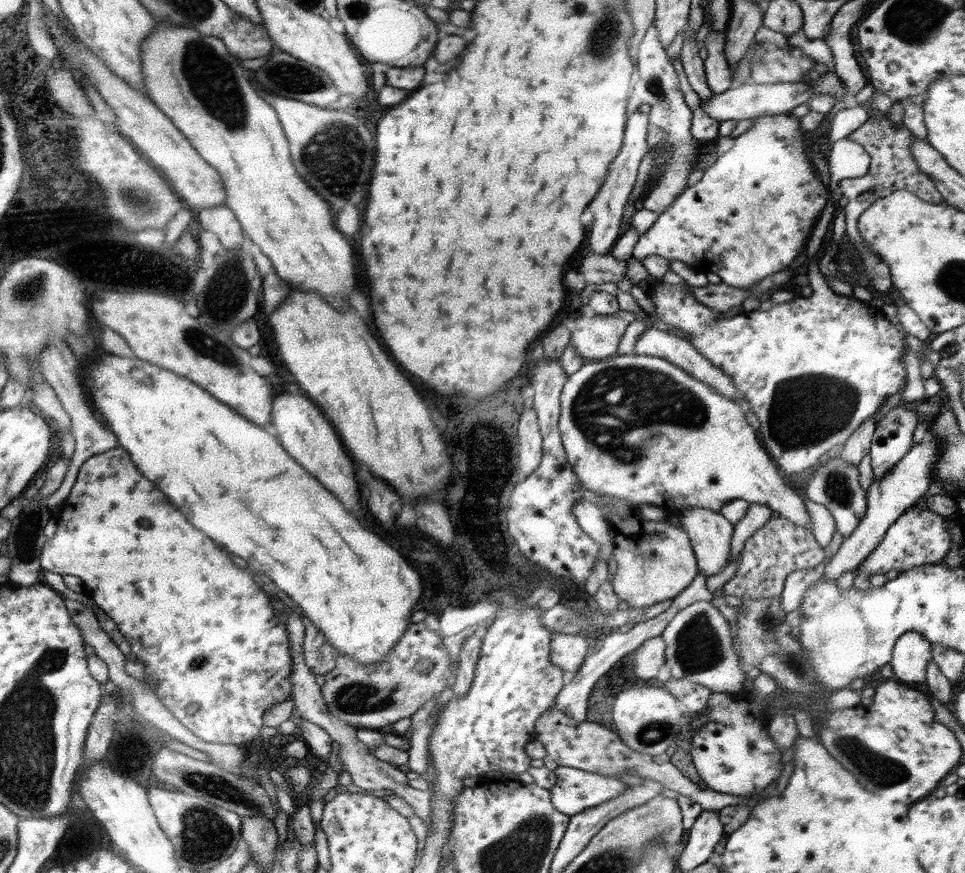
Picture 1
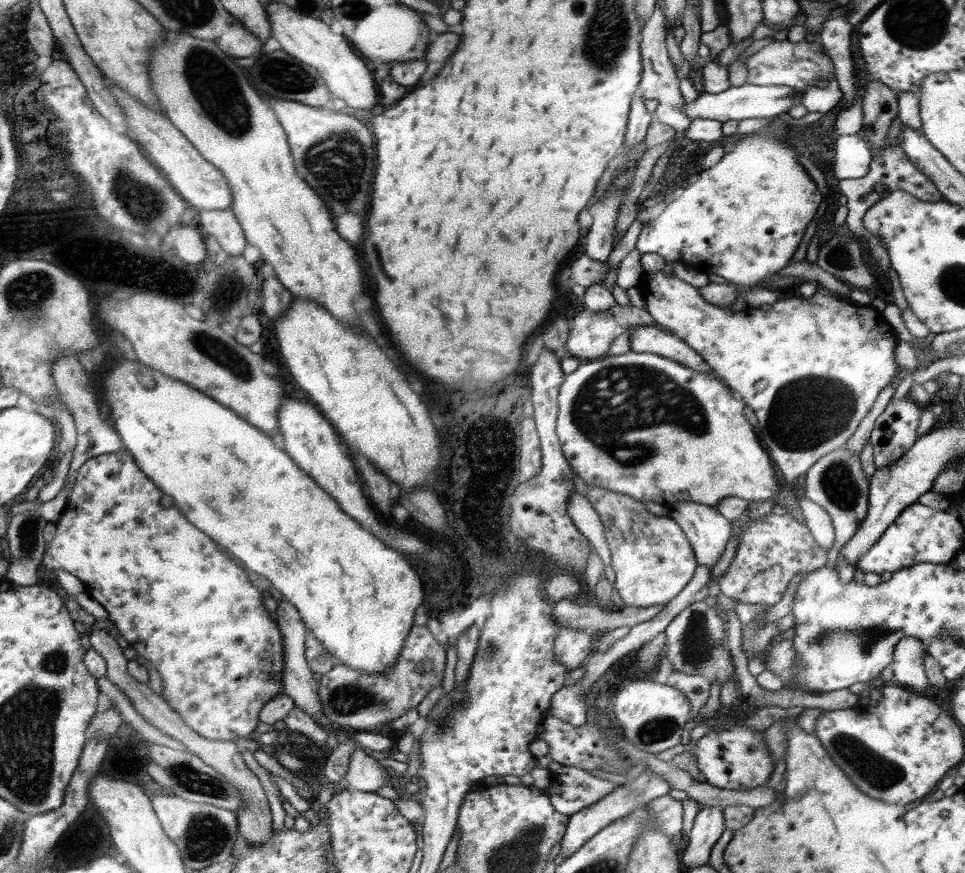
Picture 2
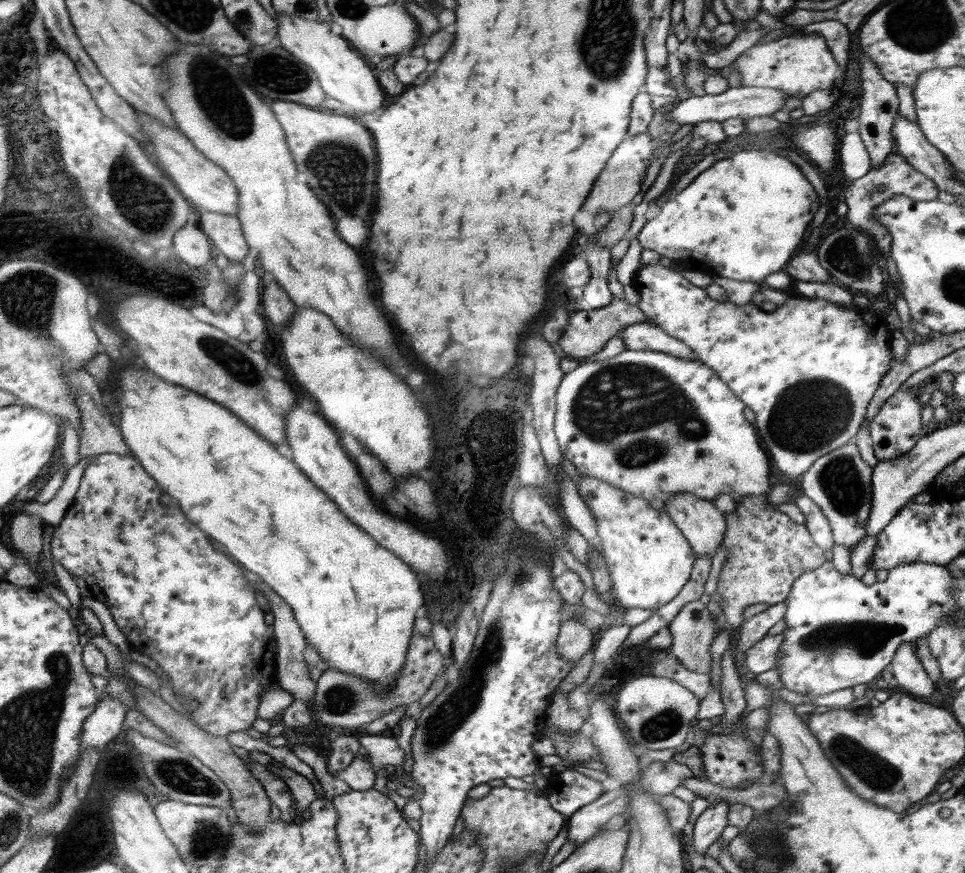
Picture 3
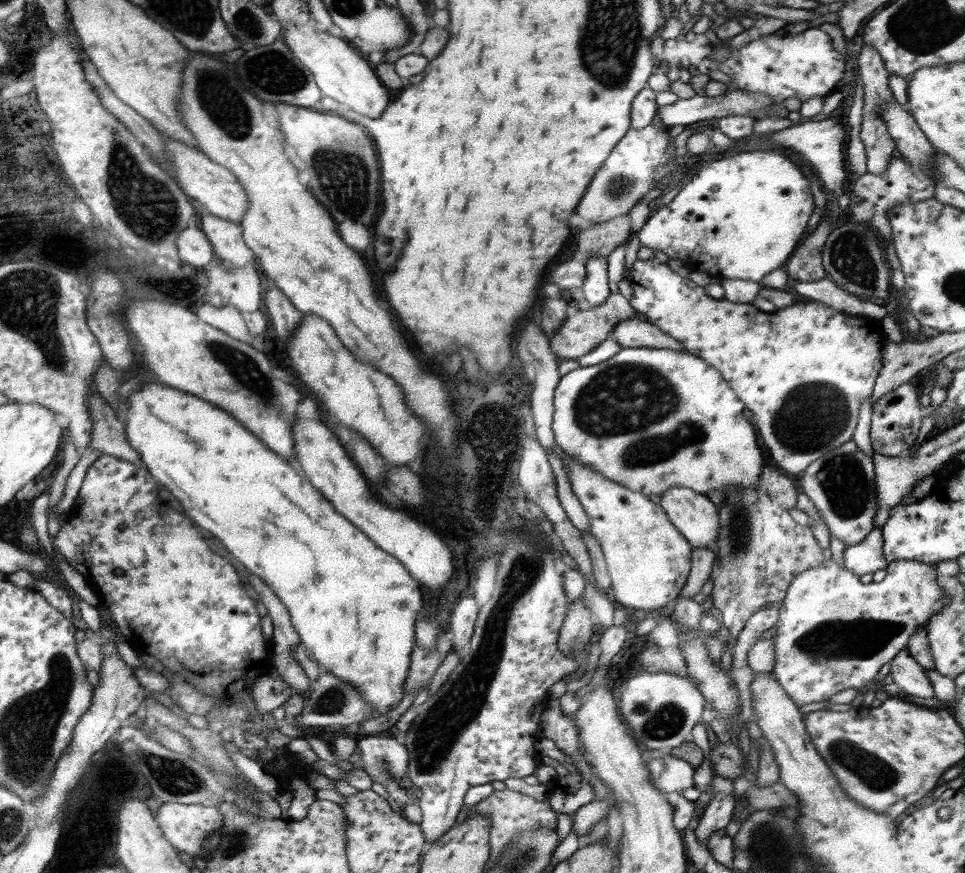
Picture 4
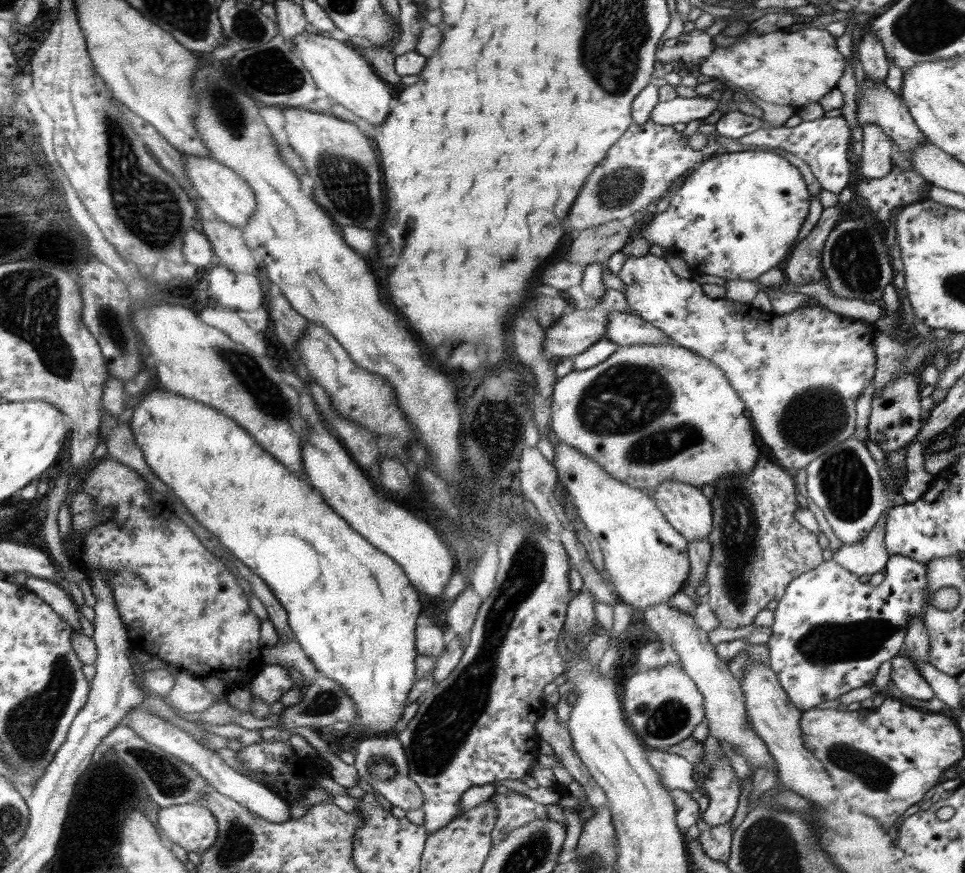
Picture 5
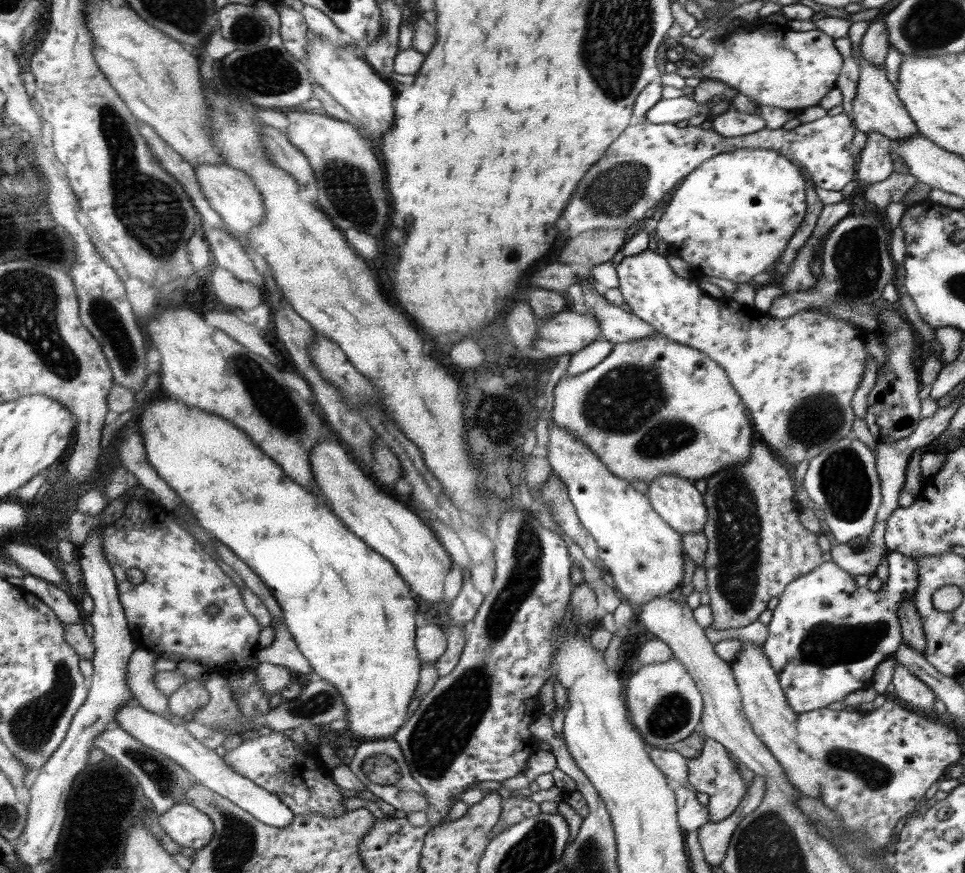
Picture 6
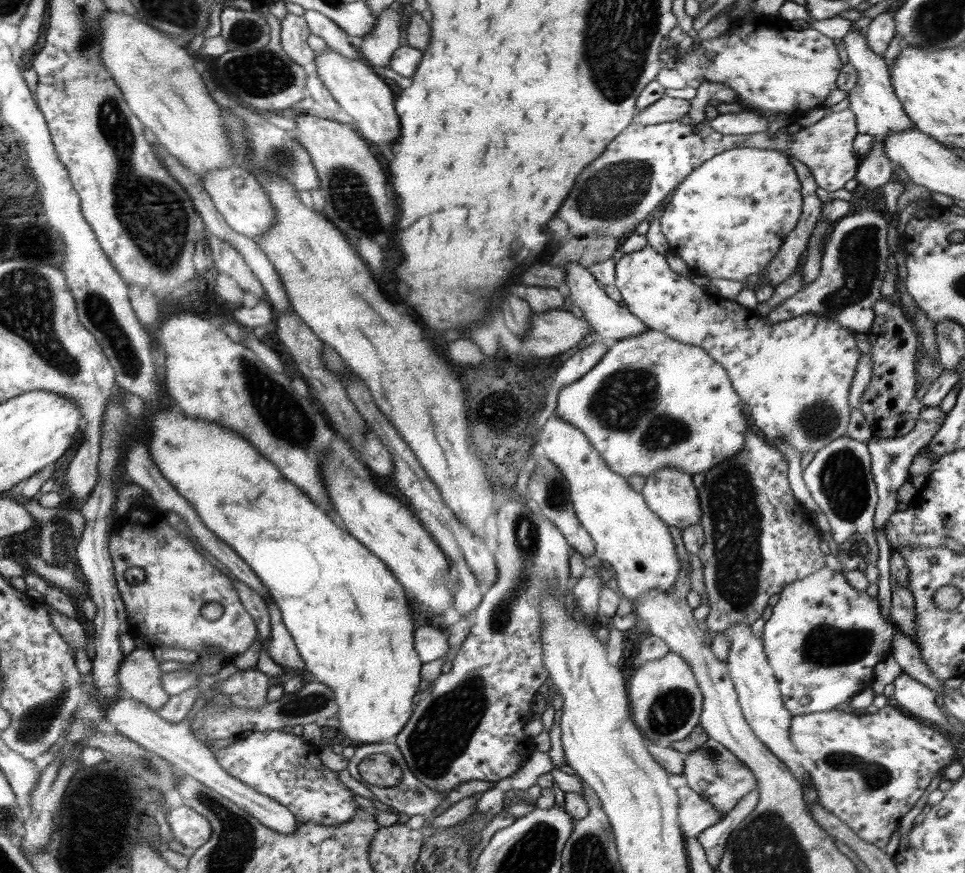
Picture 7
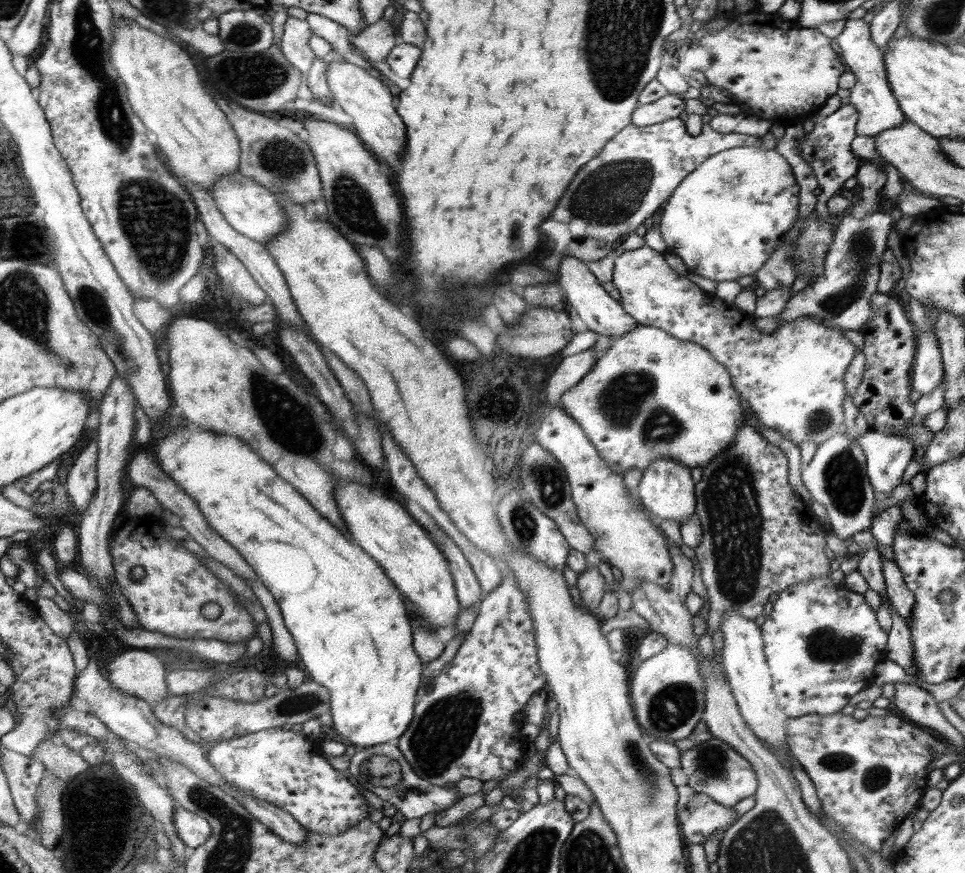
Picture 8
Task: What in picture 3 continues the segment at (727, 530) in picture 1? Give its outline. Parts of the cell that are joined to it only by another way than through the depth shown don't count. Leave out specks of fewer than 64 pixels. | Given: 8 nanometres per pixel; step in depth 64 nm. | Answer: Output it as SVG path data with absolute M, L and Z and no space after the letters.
M677 492L665 502L664 508L675 525L682 531L695 554L712 556L723 544L727 529L725 516L722 511L718 511L713 501L698 498L691 492Z

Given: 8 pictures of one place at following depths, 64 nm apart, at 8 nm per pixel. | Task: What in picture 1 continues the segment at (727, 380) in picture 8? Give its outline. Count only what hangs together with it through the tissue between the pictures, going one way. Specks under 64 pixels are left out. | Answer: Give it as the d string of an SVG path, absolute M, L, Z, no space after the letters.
M636 354L617 355L604 361L587 361L574 374L567 375L566 385L560 393L560 403L561 411L558 426L561 441L568 463L584 488L596 494L605 494L606 496L621 498L621 500L628 500L636 505L654 504L654 506L663 508L668 513L680 512L691 506L699 506L720 513L720 508L724 504L740 498L740 500L746 500L749 504L765 504L768 508L778 511L780 518L786 518L796 526L803 526L811 530L811 522L802 497L796 491L790 489L782 476L778 474L778 468L773 466L770 454L756 436L754 428L746 421L738 402L730 401L730 399L716 393L716 389L712 389L706 383L696 381L693 376L678 369L672 363L657 357Z

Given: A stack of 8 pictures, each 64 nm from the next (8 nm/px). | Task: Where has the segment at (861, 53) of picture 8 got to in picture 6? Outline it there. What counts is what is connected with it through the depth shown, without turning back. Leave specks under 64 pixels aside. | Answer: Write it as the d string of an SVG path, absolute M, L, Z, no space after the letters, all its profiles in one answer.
M863 54L860 55L860 66L862 68L859 71L856 94L852 100L854 126L866 134L870 131L879 132L891 141L918 134L915 121L910 118L905 104L898 98L894 83L887 78L885 67L870 64Z

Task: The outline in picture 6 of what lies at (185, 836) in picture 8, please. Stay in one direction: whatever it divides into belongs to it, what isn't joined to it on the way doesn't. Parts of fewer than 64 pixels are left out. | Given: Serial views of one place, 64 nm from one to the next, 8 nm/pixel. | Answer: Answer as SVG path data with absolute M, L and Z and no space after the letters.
M188 803L172 806L159 816L158 822L172 841L195 851L212 841L215 832L208 816Z

